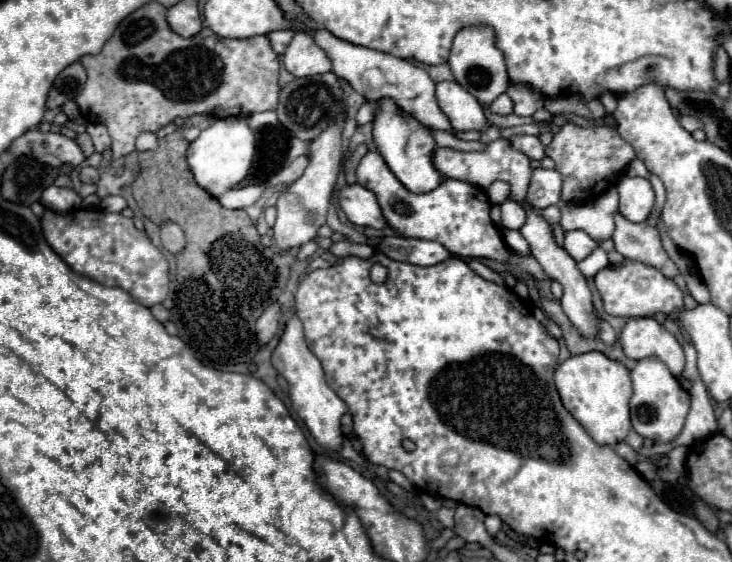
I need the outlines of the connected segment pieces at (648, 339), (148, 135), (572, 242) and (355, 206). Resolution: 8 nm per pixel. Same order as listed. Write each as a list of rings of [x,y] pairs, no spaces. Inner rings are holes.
[[[653,318],[629,320],[619,336],[619,342],[627,358],[631,360],[659,358],[675,378],[681,376],[685,368],[685,356],[681,344],[671,332],[667,332]]]
[[[141,132],[137,136],[137,150],[155,150],[157,148],[157,136],[153,132]]]
[[[571,230],[565,232],[565,240],[563,240],[563,248],[577,260],[585,260],[595,248],[599,248],[599,242],[593,240],[589,234],[581,232],[581,230]]]
[[[361,184],[345,186],[339,194],[339,204],[345,210],[347,218],[357,226],[371,226],[371,228],[385,226],[385,218],[381,214],[375,194]]]

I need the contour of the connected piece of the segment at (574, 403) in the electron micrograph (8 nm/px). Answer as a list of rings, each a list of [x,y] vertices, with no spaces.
[[[587,352],[585,356],[571,356],[555,370],[555,386],[563,406],[601,446],[615,446],[623,442],[631,430],[629,398],[631,380],[629,370],[601,352]]]

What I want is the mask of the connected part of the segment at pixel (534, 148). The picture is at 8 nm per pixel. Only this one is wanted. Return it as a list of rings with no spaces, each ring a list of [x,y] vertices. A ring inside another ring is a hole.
[[[513,136],[511,144],[517,150],[525,152],[531,160],[541,160],[545,156],[545,146],[539,142],[537,136]]]

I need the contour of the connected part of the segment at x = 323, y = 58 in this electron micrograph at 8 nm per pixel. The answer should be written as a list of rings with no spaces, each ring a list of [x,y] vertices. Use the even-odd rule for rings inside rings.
[[[307,32],[295,34],[295,38],[283,54],[283,64],[297,78],[325,74],[331,70],[331,60],[327,58],[325,50],[319,48]]]

